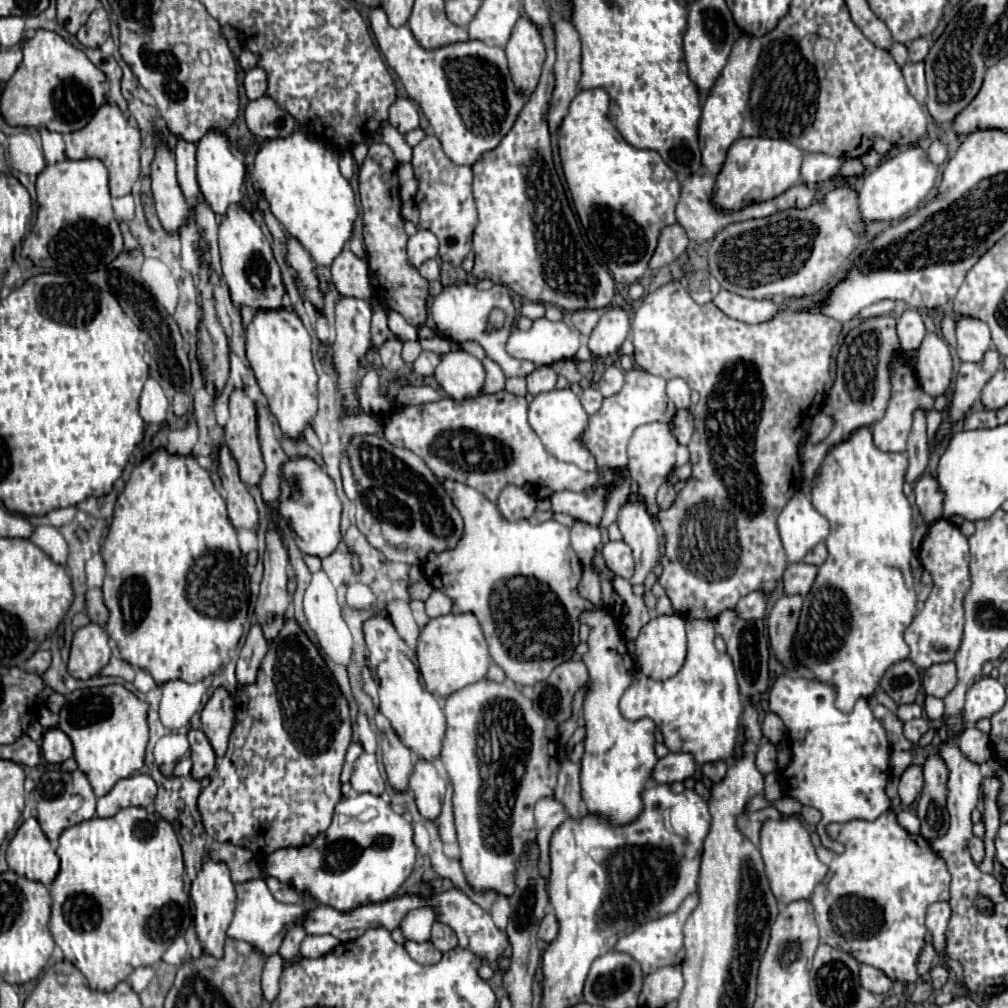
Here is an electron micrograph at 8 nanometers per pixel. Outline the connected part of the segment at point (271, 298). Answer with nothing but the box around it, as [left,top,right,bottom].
[220,207,284,311]

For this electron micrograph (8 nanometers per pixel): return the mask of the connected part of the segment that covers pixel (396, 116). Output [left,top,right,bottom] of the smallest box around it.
[390,99,420,135]

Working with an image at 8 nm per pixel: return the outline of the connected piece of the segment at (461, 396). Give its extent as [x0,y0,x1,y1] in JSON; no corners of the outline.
[436,351,486,401]

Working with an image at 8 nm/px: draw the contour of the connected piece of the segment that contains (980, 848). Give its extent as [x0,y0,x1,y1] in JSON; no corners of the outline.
[968,837,984,865]

